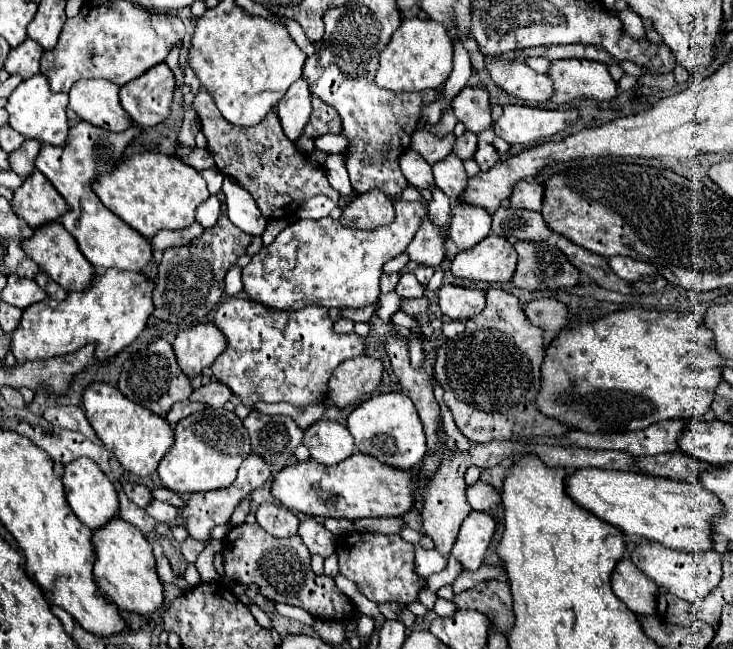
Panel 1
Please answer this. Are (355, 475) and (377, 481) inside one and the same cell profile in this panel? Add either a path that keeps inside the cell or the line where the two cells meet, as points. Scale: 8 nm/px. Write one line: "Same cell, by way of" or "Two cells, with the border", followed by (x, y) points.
Same cell, by way of (366, 480)

